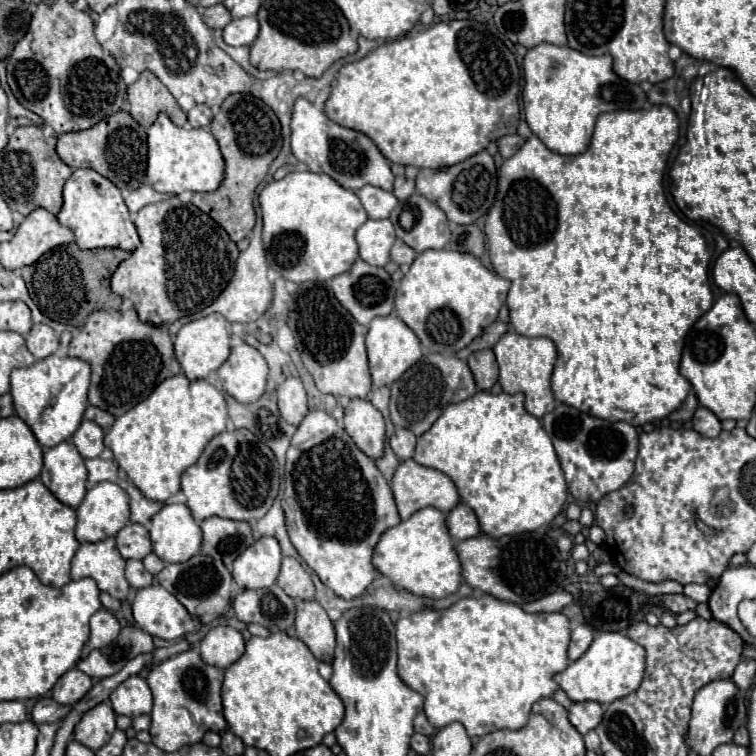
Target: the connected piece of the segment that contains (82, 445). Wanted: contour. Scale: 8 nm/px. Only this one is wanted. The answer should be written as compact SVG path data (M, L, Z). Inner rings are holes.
M82 421L78 431L72 435L72 443L82 457L98 457L104 451L104 431L94 421Z

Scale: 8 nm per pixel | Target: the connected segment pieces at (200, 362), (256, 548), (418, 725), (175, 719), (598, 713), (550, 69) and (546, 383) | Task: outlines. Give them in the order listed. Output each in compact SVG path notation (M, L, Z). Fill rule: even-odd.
M218 313L192 321L178 331L174 339L174 349L176 349L176 359L190 381L206 379L208 373L216 371L230 355L230 323Z
M262 537L250 549L236 557L232 577L236 587L242 589L262 589L276 583L280 573L280 545L274 537Z
M418 713L418 715L416 715L416 719L414 719L414 731L416 731L416 733L422 733L422 735L426 735L426 737L430 737L430 735L436 733L436 729L428 723L428 719L426 719L424 713Z
M194 649L154 665L146 679L154 695L154 709L150 713L152 743L162 751L176 751L182 745L200 743L206 731L224 731L226 721L222 715L220 699L222 679L224 673L218 667L206 665Z
M582 701L582 703L572 703L568 709L568 719L570 723L586 735L588 731L596 729L604 717L604 709L596 701Z
M540 43L532 47L524 57L524 79L526 79L526 85L522 91L522 103L524 103L526 123L530 125L532 133L544 141L544 145L550 151L560 153L560 155L580 155L588 149L598 115L606 111L618 111L618 109L634 111L634 109L642 109L648 105L648 95L646 91L642 91L640 85L624 81L614 73L610 55L592 57L576 49L570 49L568 45L558 47L550 43Z
M508 331L500 337L500 341L494 345L494 353L500 365L500 385L504 393L524 393L526 395L526 411L538 419L542 419L546 413L550 413L556 405L552 389L550 389L550 377L556 361L556 347L548 337L524 337L514 331Z

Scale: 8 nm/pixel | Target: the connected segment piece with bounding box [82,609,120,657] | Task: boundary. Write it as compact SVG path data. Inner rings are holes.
M100 609L92 615L90 629L92 633L82 649L82 657L88 657L88 653L94 649L102 649L102 645L110 645L110 641L114 641L114 637L120 633L120 623L108 609Z

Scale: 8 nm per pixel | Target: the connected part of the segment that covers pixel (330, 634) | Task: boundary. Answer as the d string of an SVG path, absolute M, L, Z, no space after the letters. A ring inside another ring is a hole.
M316 601L296 603L296 635L308 645L316 659L332 663L336 649L336 633L330 617Z

